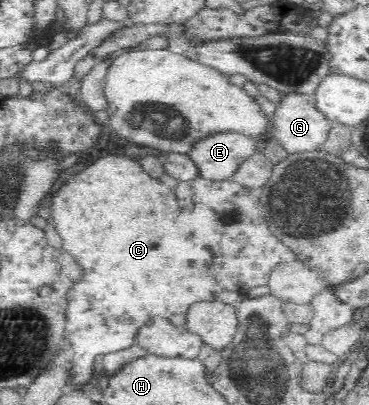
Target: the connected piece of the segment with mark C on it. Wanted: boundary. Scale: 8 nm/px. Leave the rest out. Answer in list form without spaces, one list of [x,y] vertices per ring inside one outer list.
[[[118,153],[118,155],[102,155],[98,157],[96,161],[92,161],[90,165],[86,165],[82,171],[70,175],[64,185],[60,185],[54,193],[52,193],[52,219],[54,219],[54,225],[56,225],[56,231],[58,235],[62,237],[62,243],[64,247],[80,261],[80,265],[86,269],[86,277],[84,281],[80,281],[80,285],[76,287],[76,291],[70,291],[70,301],[68,301],[68,309],[66,309],[66,315],[68,315],[68,339],[70,339],[72,366],[70,367],[70,384],[84,385],[90,380],[90,373],[92,372],[92,363],[96,355],[106,355],[108,353],[120,351],[130,347],[132,343],[132,335],[134,331],[144,323],[144,319],[148,319],[148,315],[164,315],[166,319],[174,319],[174,321],[182,321],[184,313],[186,313],[186,307],[188,303],[192,301],[198,301],[202,295],[208,293],[208,289],[212,289],[214,285],[214,279],[212,279],[212,271],[210,271],[210,265],[212,265],[212,255],[210,255],[210,249],[204,245],[204,243],[190,243],[190,239],[186,235],[182,235],[180,227],[172,227],[172,219],[176,215],[176,195],[174,191],[160,183],[156,177],[148,175],[138,161],[130,159],[128,155],[124,153]]]

